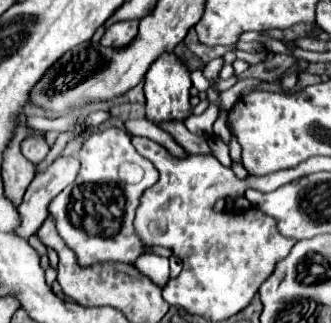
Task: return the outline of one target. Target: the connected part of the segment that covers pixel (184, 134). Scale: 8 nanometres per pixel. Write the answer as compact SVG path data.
M164 122L162 128L166 132L172 134L172 138L182 146L186 148L188 154L212 154L208 142L196 134L192 134L182 122Z

